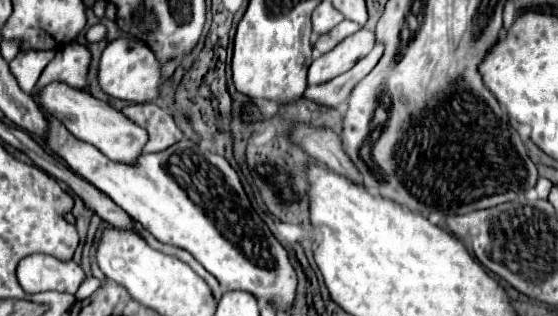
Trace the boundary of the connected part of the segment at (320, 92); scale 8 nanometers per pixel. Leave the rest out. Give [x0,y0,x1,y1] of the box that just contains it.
[303,43,385,107]

